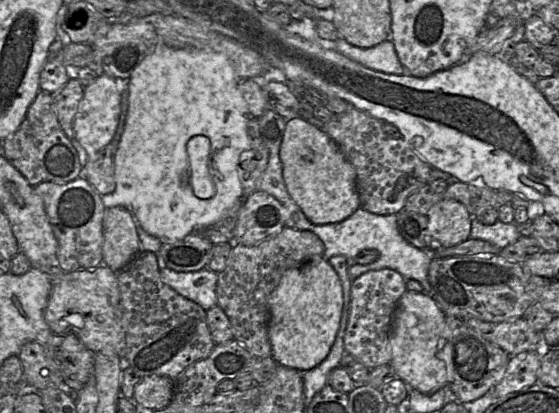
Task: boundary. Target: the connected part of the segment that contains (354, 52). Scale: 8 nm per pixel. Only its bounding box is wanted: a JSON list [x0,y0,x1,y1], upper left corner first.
[333,38,406,75]

